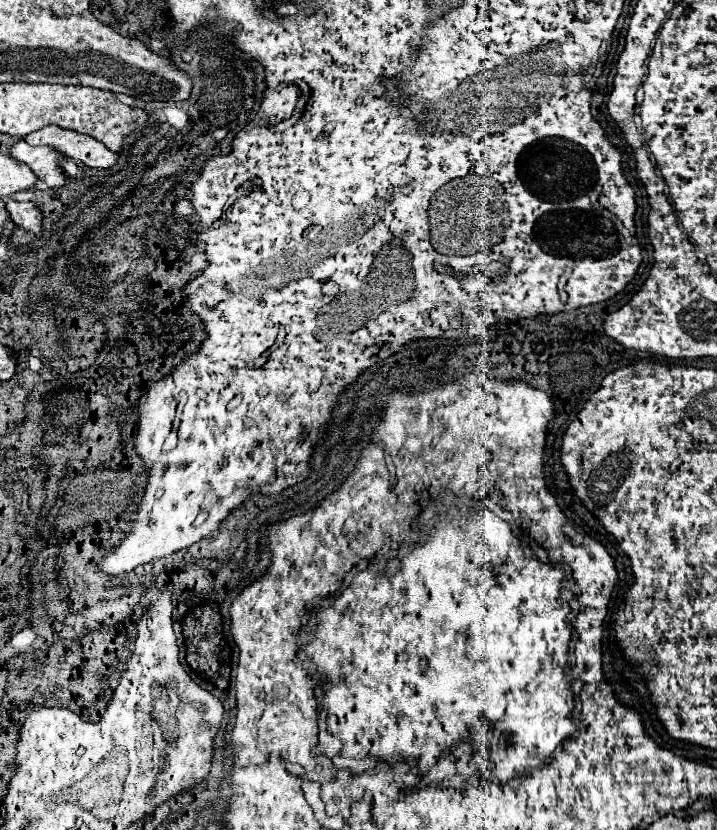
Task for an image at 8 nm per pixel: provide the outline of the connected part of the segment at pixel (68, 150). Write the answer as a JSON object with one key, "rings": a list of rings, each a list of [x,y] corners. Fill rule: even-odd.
{"rings":[[[45,126],[37,132],[31,132],[25,138],[25,142],[31,146],[57,146],[69,158],[75,158],[75,160],[83,162],[85,166],[99,168],[99,170],[113,168],[119,160],[117,154],[113,154],[109,148],[105,148],[95,138],[83,136],[79,132],[55,128],[55,126]]]}

